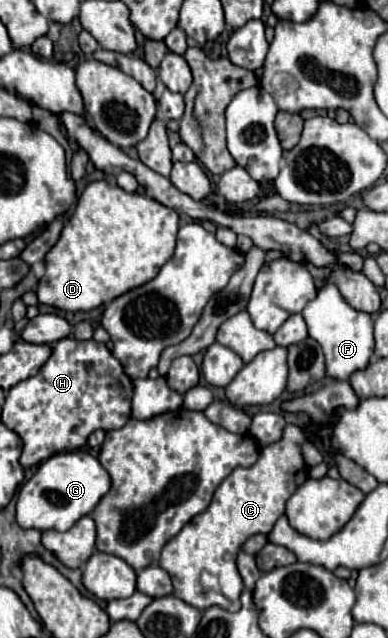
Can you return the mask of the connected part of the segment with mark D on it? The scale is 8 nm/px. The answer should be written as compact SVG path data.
M104 180L88 184L78 200L72 218L66 222L60 240L46 256L46 274L38 286L38 300L58 310L88 312L106 302L112 302L136 286L144 286L144 282L150 282L160 272L164 262L172 258L178 228L178 212L162 206L152 198L136 192L124 192L122 188L110 186Z

